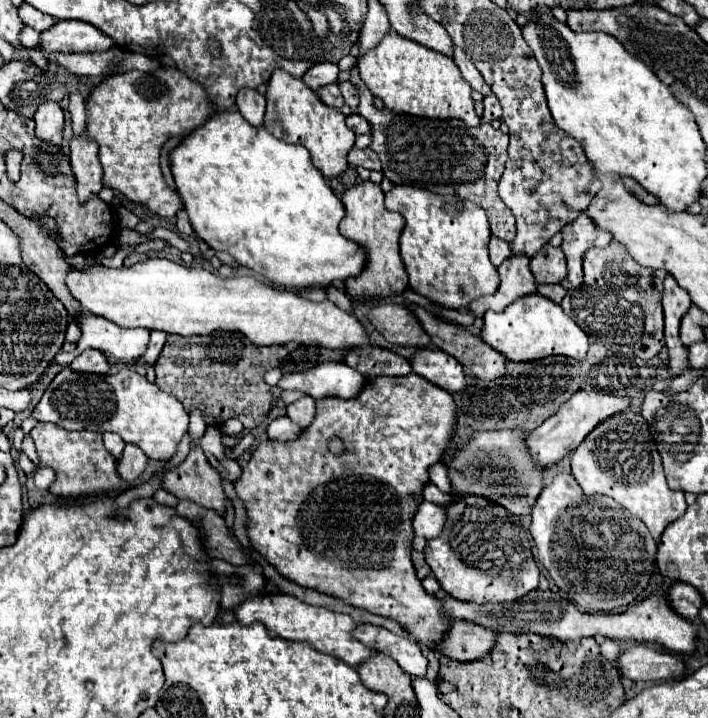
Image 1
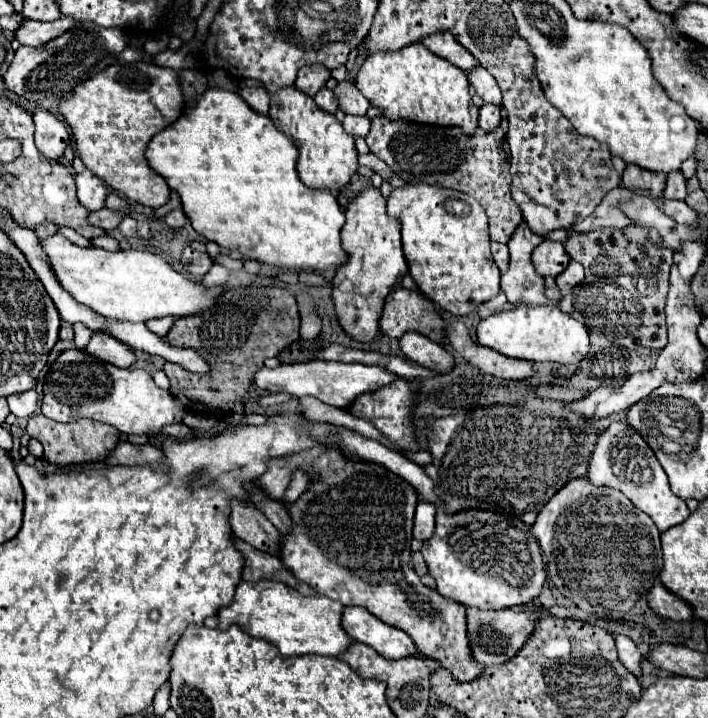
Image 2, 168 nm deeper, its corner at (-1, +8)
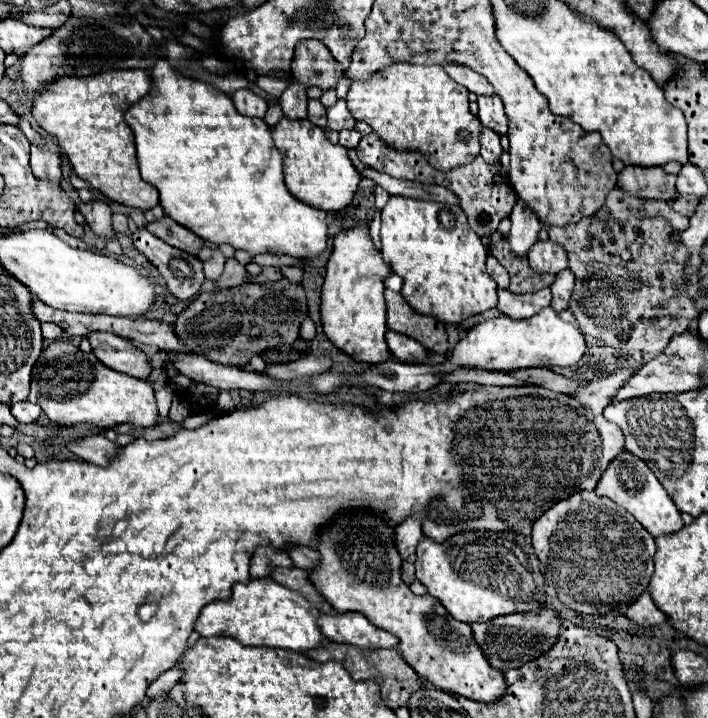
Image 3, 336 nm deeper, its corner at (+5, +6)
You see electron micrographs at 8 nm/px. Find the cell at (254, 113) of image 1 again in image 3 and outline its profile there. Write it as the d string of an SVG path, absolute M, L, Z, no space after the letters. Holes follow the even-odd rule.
M244 88L244 90L236 90L234 96L234 106L242 116L254 116L254 118L264 118L268 104L266 100L262 100L258 94L254 94L252 90Z

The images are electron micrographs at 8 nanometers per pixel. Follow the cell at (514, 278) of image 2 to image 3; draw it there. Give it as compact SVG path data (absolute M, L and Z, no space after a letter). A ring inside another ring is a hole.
M520 198L512 208L510 220L512 220L512 230L508 238L510 248L516 256L524 256L530 250L530 246L538 240L538 232L544 224L538 222L534 212L530 212L530 208L526 208L526 204L522 204Z

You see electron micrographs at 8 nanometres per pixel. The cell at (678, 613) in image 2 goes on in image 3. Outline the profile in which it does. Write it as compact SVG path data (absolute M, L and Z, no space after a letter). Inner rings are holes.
M644 592L636 602L632 602L626 608L624 616L630 618L632 622L636 622L638 626L644 626L644 628L658 626L658 624L666 622L666 614L656 608L656 604L652 602L652 598L650 598L648 592Z

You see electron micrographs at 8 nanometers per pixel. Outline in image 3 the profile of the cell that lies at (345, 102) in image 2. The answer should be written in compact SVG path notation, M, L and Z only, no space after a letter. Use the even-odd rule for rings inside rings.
M338 100L330 110L328 110L328 128L330 130L344 130L344 128L354 128L356 120L352 118L352 114L346 108L346 100Z

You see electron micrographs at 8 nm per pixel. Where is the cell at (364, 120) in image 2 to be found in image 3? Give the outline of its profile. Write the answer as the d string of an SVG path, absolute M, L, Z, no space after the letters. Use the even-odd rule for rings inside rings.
M342 130L340 132L340 146L344 146L344 148L356 148L358 146L358 142L360 142L360 132L358 130Z

